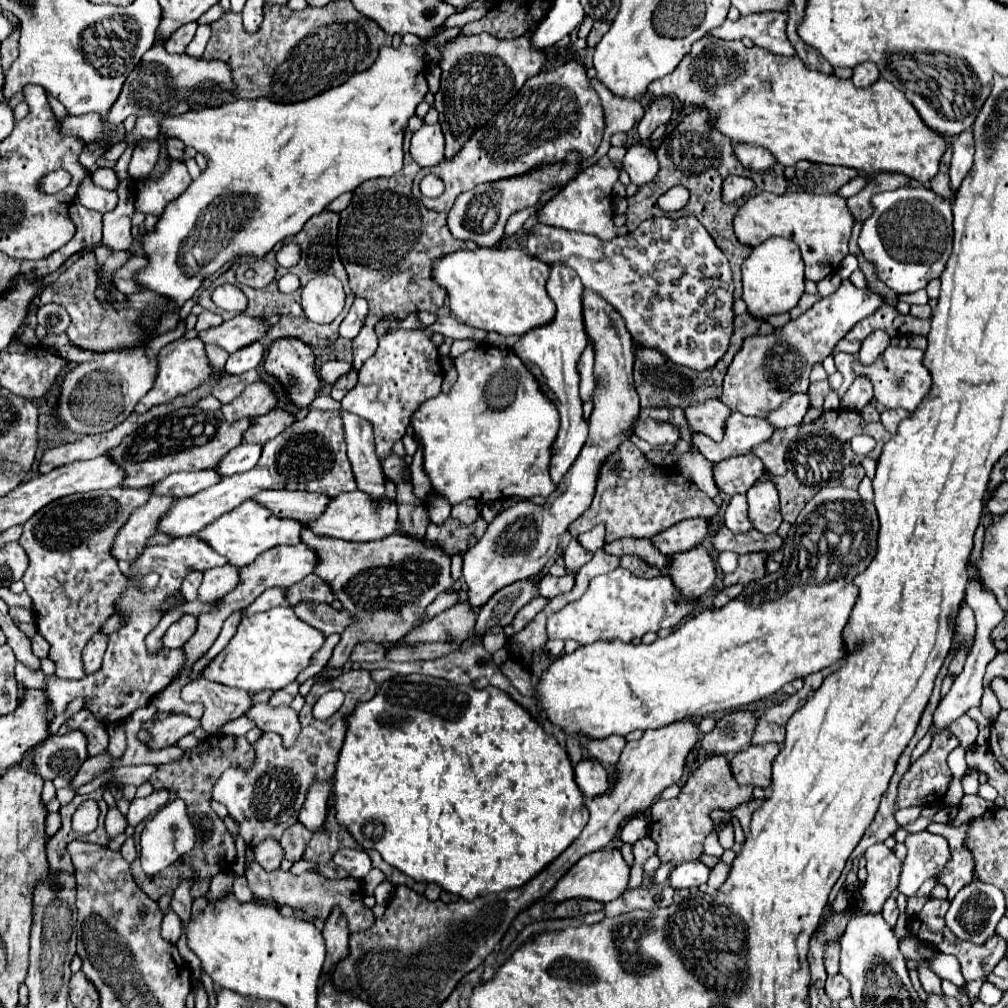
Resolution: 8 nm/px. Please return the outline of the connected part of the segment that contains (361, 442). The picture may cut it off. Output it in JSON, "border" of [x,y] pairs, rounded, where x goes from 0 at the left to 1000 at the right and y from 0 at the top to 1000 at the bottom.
{"border":[[[338,406],[338,416],[340,416],[340,426],[342,426],[344,451],[350,461],[354,483],[366,489],[370,495],[380,495],[382,493],[382,471],[378,465],[378,457],[372,451],[368,420],[340,406]]]}

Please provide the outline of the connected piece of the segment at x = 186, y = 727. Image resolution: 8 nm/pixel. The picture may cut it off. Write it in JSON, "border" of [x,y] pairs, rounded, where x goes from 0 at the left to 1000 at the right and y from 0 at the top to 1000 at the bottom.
{"border":[[[166,709],[158,711],[152,719],[148,719],[148,727],[152,729],[152,735],[148,737],[150,743],[160,743],[168,739],[176,739],[176,735],[188,727],[191,727],[197,721],[199,713],[191,713],[188,709]]]}

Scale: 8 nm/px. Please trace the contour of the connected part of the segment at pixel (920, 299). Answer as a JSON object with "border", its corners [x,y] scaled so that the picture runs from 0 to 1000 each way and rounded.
{"border":[[[913,287],[904,292],[892,293],[891,298],[902,301],[903,303],[905,302],[917,303],[921,301],[922,296],[919,287]]]}

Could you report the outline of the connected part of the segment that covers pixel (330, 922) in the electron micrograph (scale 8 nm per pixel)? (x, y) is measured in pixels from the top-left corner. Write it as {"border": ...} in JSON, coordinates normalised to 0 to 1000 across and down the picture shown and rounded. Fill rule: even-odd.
{"border":[[[332,902],[328,906],[328,910],[324,912],[324,916],[320,920],[320,930],[322,930],[322,938],[324,938],[324,951],[320,957],[320,965],[324,967],[332,959],[332,955],[336,955],[336,951],[344,951],[346,922],[344,922],[344,914],[336,902]]]}

